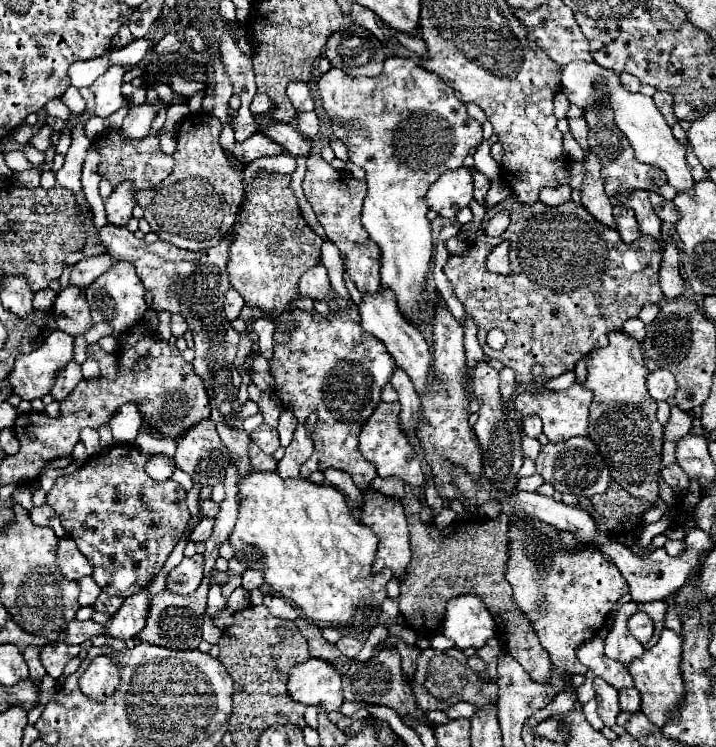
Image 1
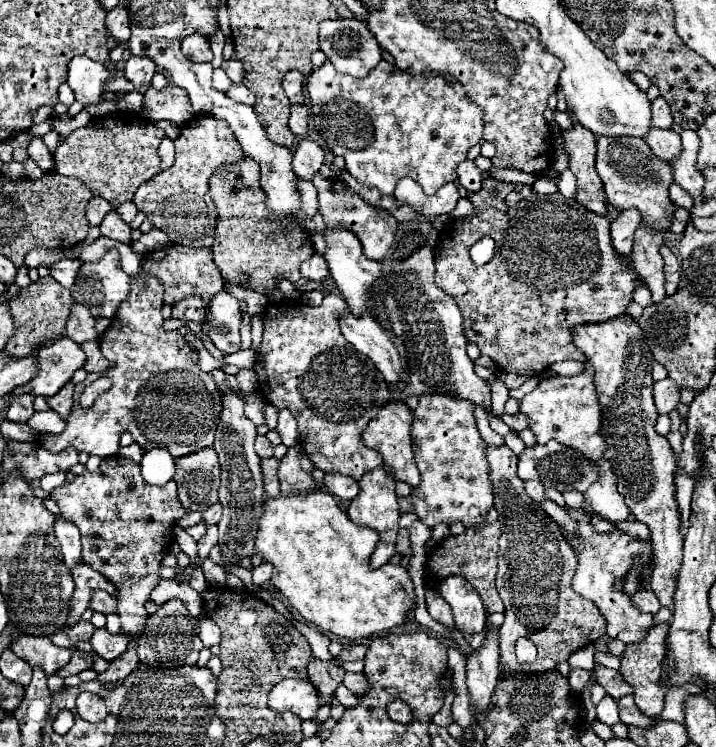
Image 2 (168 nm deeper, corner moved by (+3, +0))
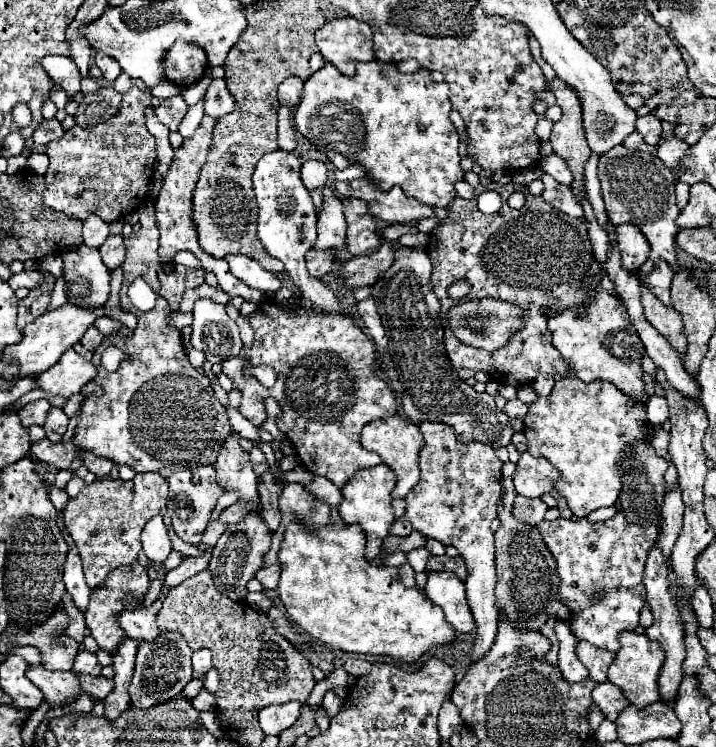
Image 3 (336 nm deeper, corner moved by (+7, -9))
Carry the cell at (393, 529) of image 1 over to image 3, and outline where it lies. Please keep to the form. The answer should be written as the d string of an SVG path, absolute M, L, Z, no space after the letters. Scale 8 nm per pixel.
M378 464L374 468L358 470L342 488L342 504L340 504L340 518L346 524L360 524L366 532L366 560L374 560L380 550L382 542L388 536L388 530L392 526L394 510L392 510L392 488L396 486L397 477L386 464Z

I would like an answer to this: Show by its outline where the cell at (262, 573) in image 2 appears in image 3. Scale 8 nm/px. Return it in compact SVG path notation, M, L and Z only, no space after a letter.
M280 564L262 568L262 570L256 574L256 580L260 580L264 588L276 588L276 586L278 586L278 580L280 580Z

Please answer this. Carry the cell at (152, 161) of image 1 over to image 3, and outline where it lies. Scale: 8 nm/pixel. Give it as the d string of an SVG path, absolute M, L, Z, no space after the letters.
M130 88L124 92L122 106L116 116L112 116L108 122L98 124L94 128L80 128L74 126L68 130L62 138L52 140L46 144L46 156L50 158L50 166L46 170L46 190L42 194L42 200L48 208L68 214L70 218L86 220L90 214L100 216L104 222L114 222L124 218L126 214L132 214L140 200L148 194L148 188L152 184L152 154L156 154L156 142L154 136L146 130L146 108L156 108L160 104L158 98L146 94L146 90Z

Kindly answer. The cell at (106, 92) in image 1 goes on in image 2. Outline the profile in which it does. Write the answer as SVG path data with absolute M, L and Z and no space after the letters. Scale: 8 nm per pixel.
M74 57L68 69L68 85L72 87L76 101L80 101L82 107L98 105L104 101L104 85L114 75L116 73L112 69L92 61L90 57Z

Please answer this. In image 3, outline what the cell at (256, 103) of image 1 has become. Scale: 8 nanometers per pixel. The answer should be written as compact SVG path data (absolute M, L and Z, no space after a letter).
M212 80L206 96L204 96L204 114L212 118L222 118L224 114L230 114L234 110L236 102L230 96L224 80Z

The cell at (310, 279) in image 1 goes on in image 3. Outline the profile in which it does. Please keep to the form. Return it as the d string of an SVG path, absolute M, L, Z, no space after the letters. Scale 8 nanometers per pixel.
M312 248L312 250L306 254L306 264L308 264L310 276L322 278L322 276L326 276L326 274L332 272L332 268L334 268L334 264L336 264L336 254L328 254L328 250L318 252L318 250Z

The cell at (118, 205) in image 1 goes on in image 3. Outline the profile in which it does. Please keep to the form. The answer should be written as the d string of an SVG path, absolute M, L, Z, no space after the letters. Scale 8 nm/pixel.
M110 234L106 238L106 242L100 246L100 254L102 254L102 262L106 264L108 270L120 268L124 262L124 254L126 254L124 252L124 238Z

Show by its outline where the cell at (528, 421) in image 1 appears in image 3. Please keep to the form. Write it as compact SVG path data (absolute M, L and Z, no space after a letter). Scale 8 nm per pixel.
M396 244L396 262L392 264L392 270L386 270L386 274L376 282L376 286L370 286L366 292L374 296L378 314L382 318L382 326L388 334L388 352L392 356L394 368L398 372L398 378L404 390L402 410L406 418L414 424L442 422L450 426L456 438L460 438L460 442L484 442L486 446L492 446L492 448L508 446L514 434L510 426L510 418L502 410L496 408L494 398L490 394L486 392L480 394L470 384L460 380L444 352L444 328L442 328L442 318L440 318L440 300L432 292L430 272L432 272L432 262L424 250L410 250L410 248Z

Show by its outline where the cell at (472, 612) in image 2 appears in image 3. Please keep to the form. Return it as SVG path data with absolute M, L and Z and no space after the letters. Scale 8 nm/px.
M428 572L424 594L444 610L446 620L458 632L472 632L474 618L466 602L466 588L460 578L452 572Z

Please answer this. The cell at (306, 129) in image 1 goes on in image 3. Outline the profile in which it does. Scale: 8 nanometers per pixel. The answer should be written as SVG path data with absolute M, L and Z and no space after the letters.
M286 106L278 108L278 148L288 152L296 148L294 120L292 120L292 112Z

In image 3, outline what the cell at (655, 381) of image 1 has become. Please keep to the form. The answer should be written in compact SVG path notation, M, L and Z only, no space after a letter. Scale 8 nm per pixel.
M650 396L648 398L648 420L654 426L662 426L668 420L668 404L664 396Z

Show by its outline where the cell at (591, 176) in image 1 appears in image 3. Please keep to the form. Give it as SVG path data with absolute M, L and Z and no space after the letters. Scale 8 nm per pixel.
M558 78L546 80L548 90L556 96L558 106L562 108L562 118L552 126L550 142L554 148L554 154L566 158L574 182L572 192L576 200L580 200L580 192L584 186L584 164L590 156L588 142L584 142L584 122L580 114L580 98L576 98L576 92L566 82L560 82Z

